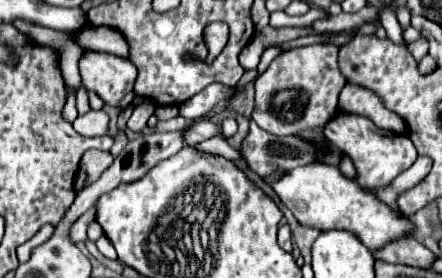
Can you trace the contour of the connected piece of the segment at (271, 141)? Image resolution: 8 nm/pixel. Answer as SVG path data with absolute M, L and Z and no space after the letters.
M250 121L250 133L242 141L240 153L242 153L242 159L246 161L246 165L260 177L270 175L272 171L292 171L294 167L316 161L316 157L318 157L316 147L312 147L312 143L304 143L304 139L300 139L300 137L278 137L278 135L266 133L254 121Z

